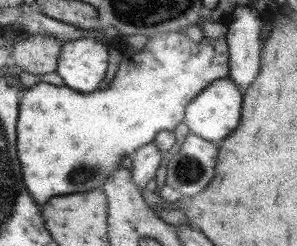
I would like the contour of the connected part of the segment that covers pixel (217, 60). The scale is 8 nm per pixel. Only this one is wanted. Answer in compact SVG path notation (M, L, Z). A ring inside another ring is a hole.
M182 30L158 32L148 37L137 54L123 46L125 38L119 34L115 40L111 45L117 44L123 58L109 88L80 93L39 82L20 92L16 148L25 188L37 204L45 204L51 196L84 193L101 186L120 168L124 156L151 143L158 132L172 131L197 93L229 74L225 35L191 42Z

